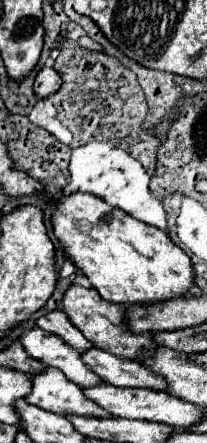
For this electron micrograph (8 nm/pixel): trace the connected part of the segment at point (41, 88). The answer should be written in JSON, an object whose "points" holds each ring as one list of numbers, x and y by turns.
{"points":[[45,65,45,67,37,73,37,77,35,77,35,85,33,85,35,95,47,97,47,95,55,93,59,87,61,87,61,79,59,79,57,71,55,71,53,67]]}

